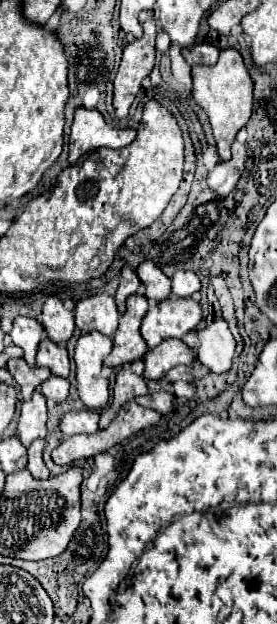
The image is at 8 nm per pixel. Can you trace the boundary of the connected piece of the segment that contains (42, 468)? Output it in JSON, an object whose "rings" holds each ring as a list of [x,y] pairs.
{"rings":[[[35,440],[31,446],[29,446],[29,464],[27,464],[27,470],[33,474],[33,478],[39,478],[39,480],[47,480],[49,478],[49,470],[43,462],[43,446],[45,446],[45,440]]]}

